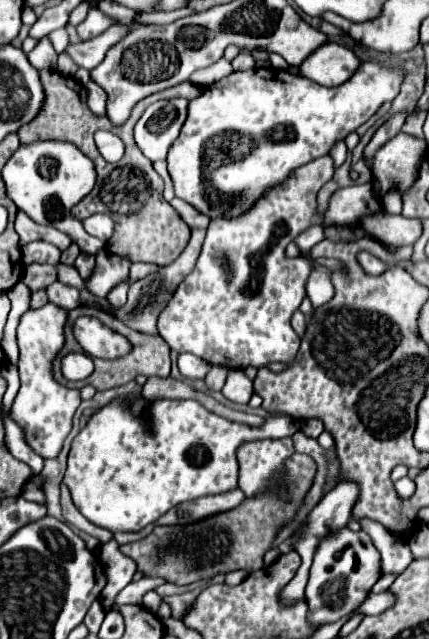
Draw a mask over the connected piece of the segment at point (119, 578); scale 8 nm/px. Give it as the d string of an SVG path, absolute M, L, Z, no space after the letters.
M110 540L106 544L102 544L98 548L98 558L100 562L104 564L104 570L106 570L106 576L108 576L108 584L106 588L102 590L102 606L104 608L110 608L114 604L114 598L116 594L128 584L132 582L132 576L136 572L136 564L134 560L130 560L122 550L120 550L120 544L116 540Z

